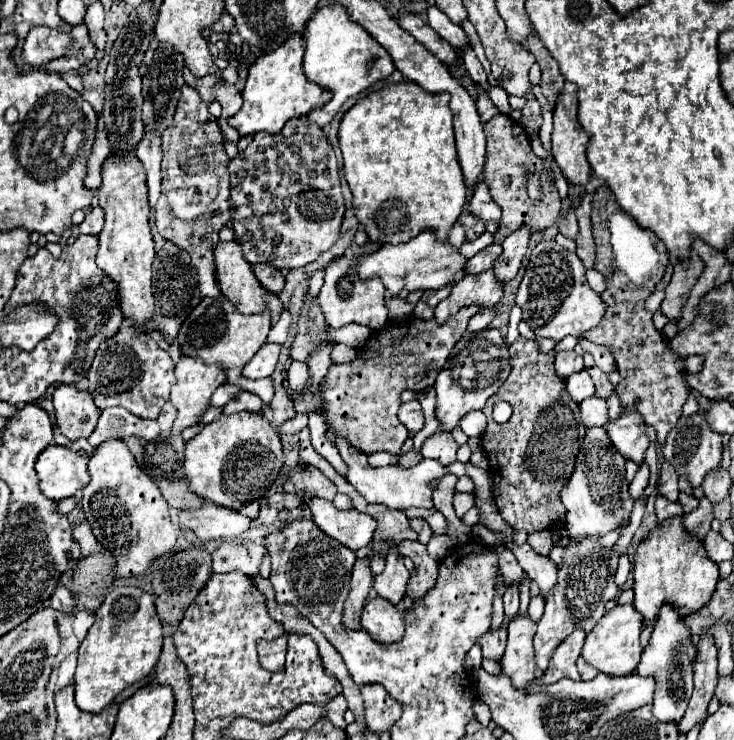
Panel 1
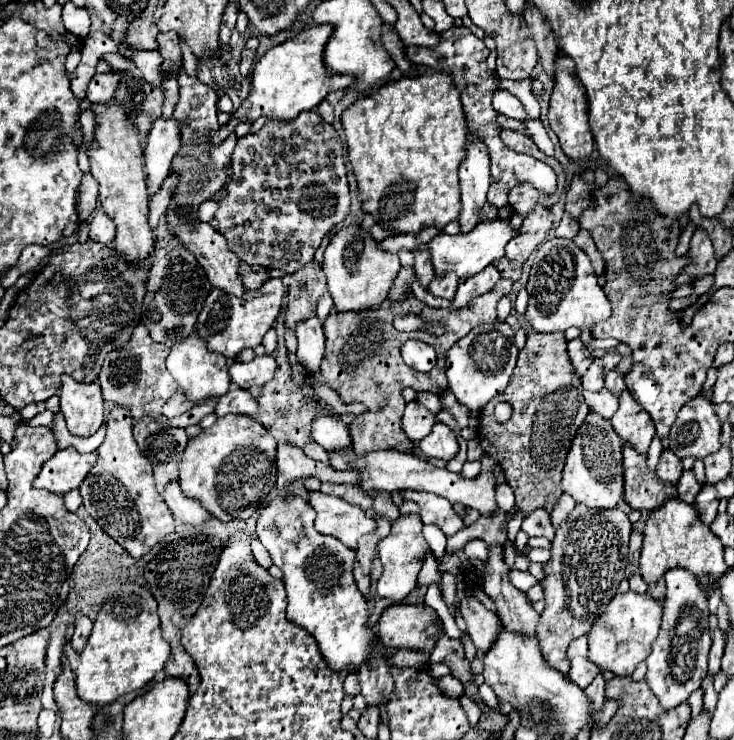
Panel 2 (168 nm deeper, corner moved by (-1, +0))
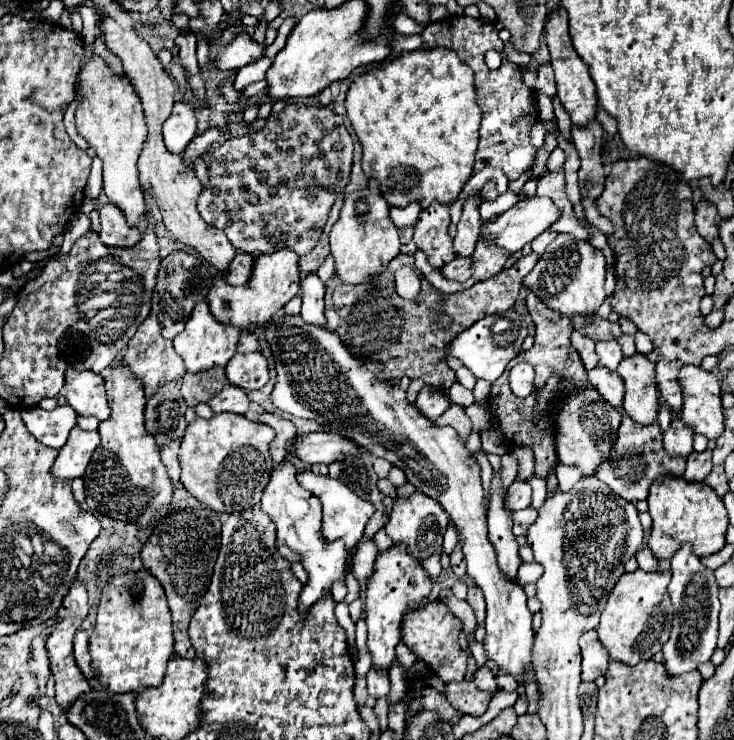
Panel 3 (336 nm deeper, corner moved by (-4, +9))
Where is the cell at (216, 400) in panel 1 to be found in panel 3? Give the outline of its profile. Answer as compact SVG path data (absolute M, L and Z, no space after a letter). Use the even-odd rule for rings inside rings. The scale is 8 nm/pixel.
M39 407L23 411L25 425L29 433L47 447L61 449L67 443L69 431L77 425L77 413L69 407L55 407L53 411L43 411Z

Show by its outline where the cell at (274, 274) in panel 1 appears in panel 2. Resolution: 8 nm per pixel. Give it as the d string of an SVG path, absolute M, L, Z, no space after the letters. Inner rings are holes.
M240 264L240 276L242 276L242 284L248 290L256 290L262 288L262 284L270 278L270 270L262 268L262 266L248 266L248 264Z

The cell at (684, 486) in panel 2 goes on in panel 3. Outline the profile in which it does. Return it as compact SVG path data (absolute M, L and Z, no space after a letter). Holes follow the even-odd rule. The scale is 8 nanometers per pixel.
M703 451L703 453L691 453L687 459L687 469L685 469L685 479L687 481L703 481L705 475L709 475L709 471L713 469L711 463L711 451Z

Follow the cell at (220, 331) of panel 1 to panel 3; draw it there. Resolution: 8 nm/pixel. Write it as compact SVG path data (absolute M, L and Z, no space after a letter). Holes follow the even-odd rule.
M279 249L271 255L259 255L253 263L253 275L243 287L231 287L223 279L219 279L209 291L209 307L211 313L221 321L235 325L239 329L247 329L251 323L261 325L267 323L279 309L285 307L299 293L299 255L291 249Z

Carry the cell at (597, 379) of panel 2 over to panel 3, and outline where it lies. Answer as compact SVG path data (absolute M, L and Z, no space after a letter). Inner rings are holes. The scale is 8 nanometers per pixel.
M611 339L611 341L599 341L597 343L597 355L599 355L599 365L605 365L609 369L617 369L623 353L621 353L621 345L619 341Z

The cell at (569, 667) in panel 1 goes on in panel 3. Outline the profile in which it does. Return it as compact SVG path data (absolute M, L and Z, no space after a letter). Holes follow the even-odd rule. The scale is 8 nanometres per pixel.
M587 631L585 635L581 635L579 645L581 645L581 655L583 655L581 679L595 681L597 677L605 675L609 655L597 637L597 631Z

